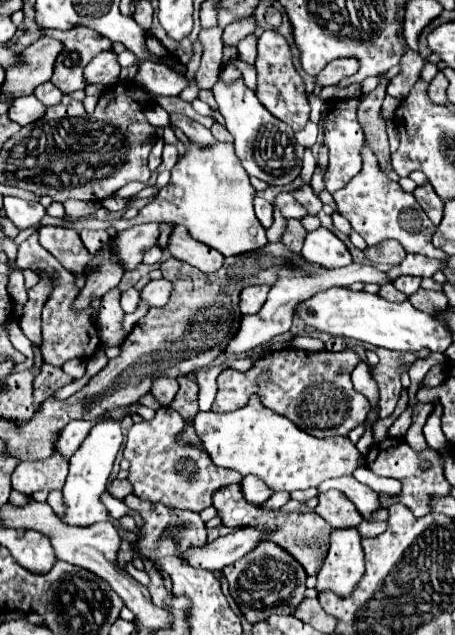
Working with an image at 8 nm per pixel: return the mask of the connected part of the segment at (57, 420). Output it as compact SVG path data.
M268 242L264 248L226 258L224 266L210 274L204 274L174 258L162 262L162 276L174 284L168 304L164 308L150 308L140 320L140 326L136 324L126 336L124 348L120 346L120 356L110 360L82 390L66 400L48 398L40 406L28 426L24 426L24 458L20 460L48 458L54 440L70 420L98 420L108 410L140 400L150 392L156 376L180 378L210 366L238 330L242 316L238 308L238 296L242 288L250 284L274 284L280 276L280 270L290 266L290 260L294 260L294 266L302 268L304 272L322 270L318 264L308 264L308 260L304 260L300 254L290 252L282 242Z

